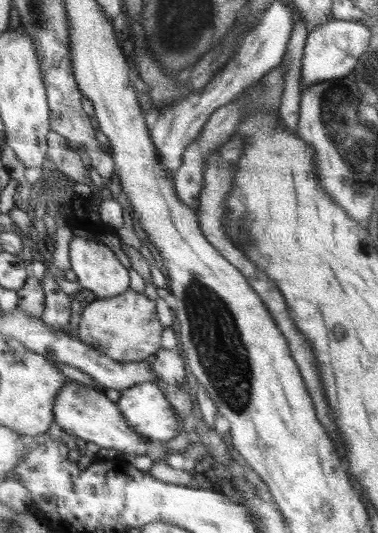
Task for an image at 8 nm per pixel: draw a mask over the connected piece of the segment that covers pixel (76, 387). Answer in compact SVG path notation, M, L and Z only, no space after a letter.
M69 380L58 392L54 400L54 416L56 422L65 435L81 438L91 442L100 448L117 450L127 457L145 455L154 462L166 462L165 455L168 454L167 442L148 440L139 436L135 430L127 425L127 419L114 403L104 394L91 386L84 385L78 381Z

